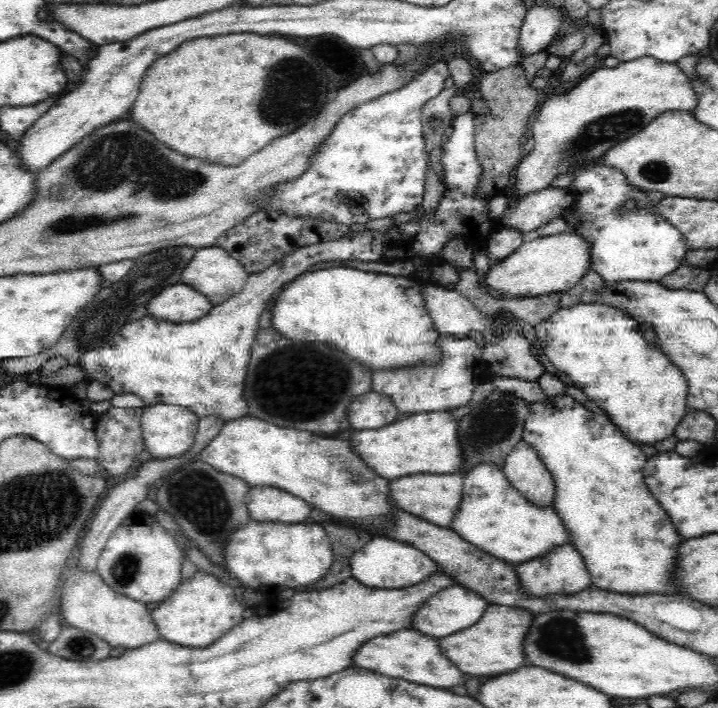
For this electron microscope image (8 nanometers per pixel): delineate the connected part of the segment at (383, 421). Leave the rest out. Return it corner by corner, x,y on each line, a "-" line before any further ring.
368,392
348,406
348,420
354,430
380,430
400,420
400,412
386,394

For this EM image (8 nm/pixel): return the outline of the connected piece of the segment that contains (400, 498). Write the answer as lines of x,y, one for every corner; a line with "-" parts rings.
414,474
398,478
390,484
390,494
396,502
396,508
402,508
404,512
410,512
446,530
452,524
452,510
456,510
456,502
460,502
460,490
462,490
460,474

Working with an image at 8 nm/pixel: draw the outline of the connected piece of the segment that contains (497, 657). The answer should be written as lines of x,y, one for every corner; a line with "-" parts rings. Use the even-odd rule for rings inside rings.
488,604
484,608
484,614
478,618
474,626
462,628
462,632
442,638
440,650
450,662
454,662
464,674
470,676
492,676
504,674
504,670
516,670
524,666
524,662
520,662
524,660
522,638
530,626
530,618
532,618
530,610

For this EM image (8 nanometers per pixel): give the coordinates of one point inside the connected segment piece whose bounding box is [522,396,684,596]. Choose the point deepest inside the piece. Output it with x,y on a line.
627,544

